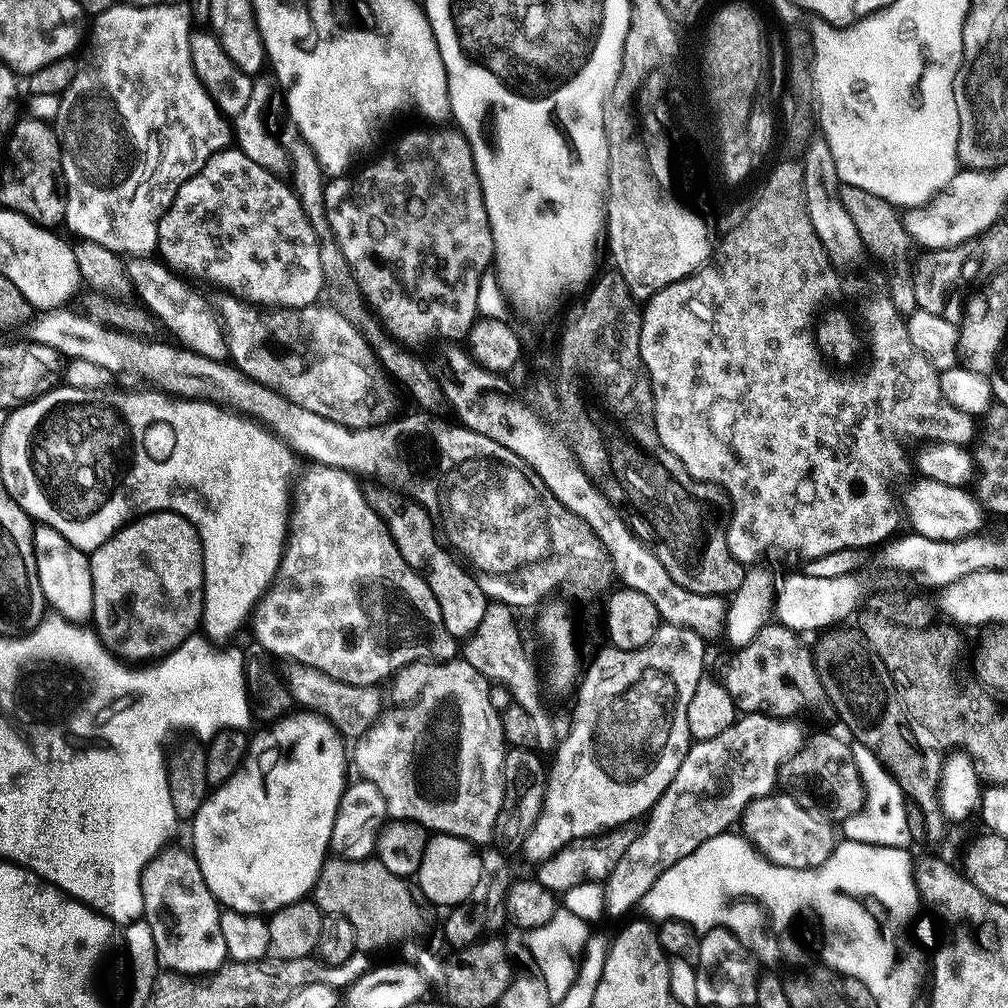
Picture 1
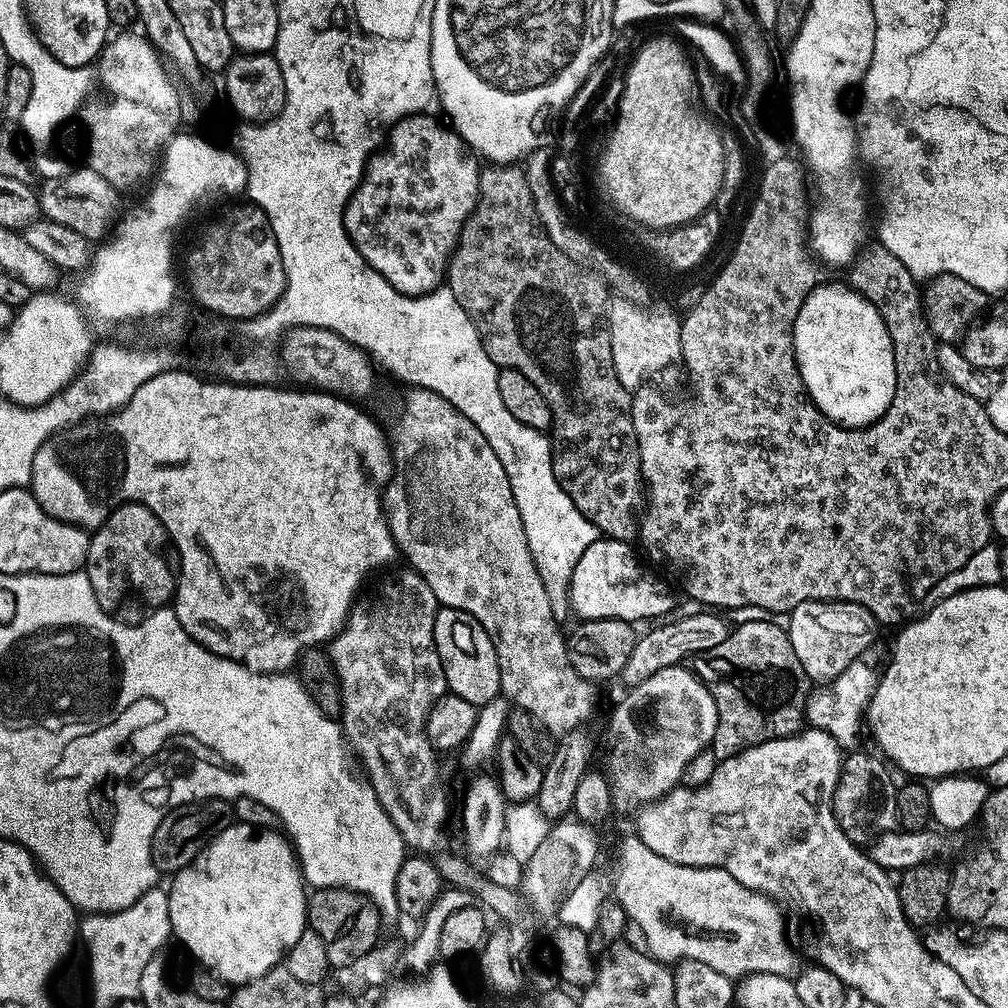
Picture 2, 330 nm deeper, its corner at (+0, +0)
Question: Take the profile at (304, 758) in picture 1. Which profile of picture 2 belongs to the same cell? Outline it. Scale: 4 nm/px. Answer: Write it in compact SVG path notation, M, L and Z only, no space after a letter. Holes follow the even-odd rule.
M234 822L214 837L198 858L175 873L171 880L172 885L167 885L166 891L172 936L188 947L189 954L196 959L199 967L208 968L230 985L249 984L254 978L262 978L262 974L277 967L287 957L290 946L294 946L294 942L298 942L306 931L306 881L291 843L279 831L249 828Z

